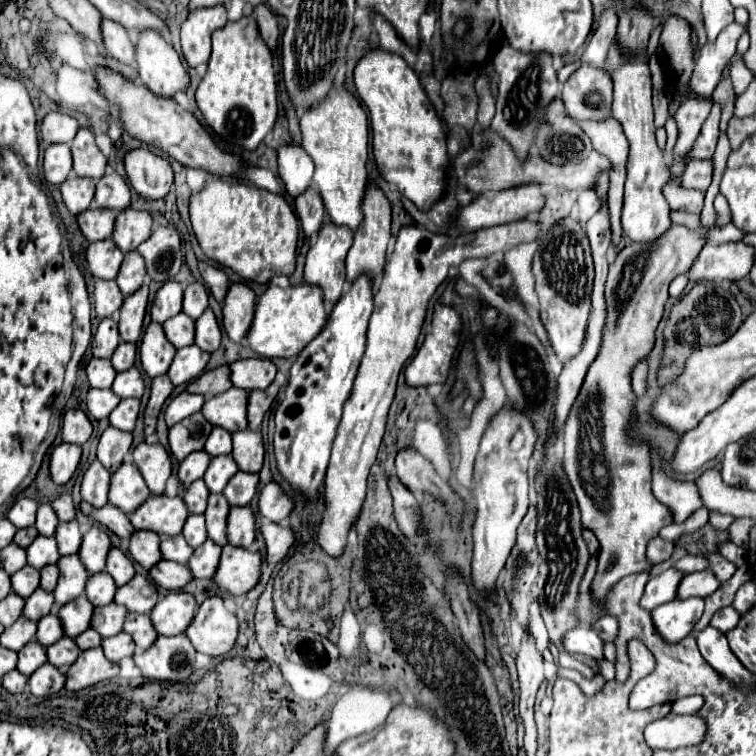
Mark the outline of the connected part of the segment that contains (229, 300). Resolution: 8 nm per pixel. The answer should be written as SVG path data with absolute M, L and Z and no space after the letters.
M231 283L223 299L223 327L231 341L243 343L253 319L255 293L247 283Z

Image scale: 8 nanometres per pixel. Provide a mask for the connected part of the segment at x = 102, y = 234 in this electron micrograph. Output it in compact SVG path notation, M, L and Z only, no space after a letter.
M87 209L77 215L77 223L87 241L101 241L111 237L115 217L113 209Z

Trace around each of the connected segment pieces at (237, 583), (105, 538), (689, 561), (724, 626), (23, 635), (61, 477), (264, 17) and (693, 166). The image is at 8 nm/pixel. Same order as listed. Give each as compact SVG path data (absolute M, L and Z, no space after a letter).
M225 545L213 581L219 589L223 589L229 595L243 595L257 583L259 565L259 553Z
M89 529L83 535L81 541L81 549L79 549L79 559L85 565L85 569L89 571L89 575L93 573L101 573L105 569L105 559L107 559L107 551L109 551L111 543L109 543L109 535L103 529Z
M687 555L683 559L679 559L673 567L681 567L681 573L691 573L691 571L703 571L709 566L708 561L703 561L703 557L695 557L695 555Z
M723 607L723 609L719 609L715 615L713 615L713 619L711 619L711 625L715 627L715 629L721 629L723 633L727 633L729 629L733 629L737 623L739 623L739 613L733 609L733 607Z
M19 617L11 627L7 627L3 631L1 645L7 649L13 649L13 651L19 651L25 643L29 643L35 637L35 631L37 631L37 623L25 619L25 617Z
M59 443L49 457L49 473L57 485L63 485L71 479L77 463L81 459L81 447L71 443Z
M255 5L253 7L253 17L257 21L259 33L265 39L265 43L271 49L275 49L277 47L277 39L279 39L279 27L277 27L277 21L275 21L273 13L269 11L269 7L267 5Z
M691 161L681 177L681 187L687 189L697 189L697 191L707 191L711 185L711 161Z

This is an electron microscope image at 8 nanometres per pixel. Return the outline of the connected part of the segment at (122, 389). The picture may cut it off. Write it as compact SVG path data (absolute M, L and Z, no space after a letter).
M131 367L131 369L127 369L127 371L117 373L111 389L113 389L113 393L117 393L121 399L125 399L125 397L141 399L143 391L145 391L145 383L143 383L143 377L141 377L139 369L137 369L137 367Z

